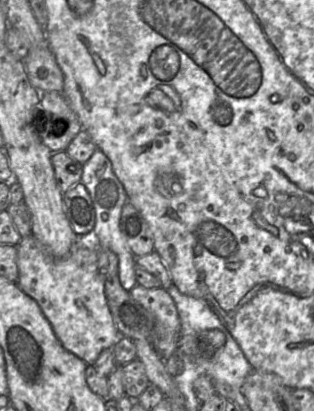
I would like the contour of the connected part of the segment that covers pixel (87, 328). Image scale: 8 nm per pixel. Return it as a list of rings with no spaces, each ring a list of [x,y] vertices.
[[[32,234],[22,237],[16,247],[17,285],[37,302],[63,348],[76,355],[87,365],[93,364],[100,353],[106,348],[112,348],[121,336],[115,326],[104,292],[105,274],[101,273],[98,267],[98,256],[101,249],[98,241],[92,234],[78,236],[71,251],[62,258],[55,258],[47,253]]]

